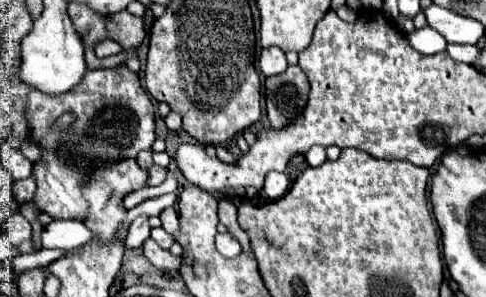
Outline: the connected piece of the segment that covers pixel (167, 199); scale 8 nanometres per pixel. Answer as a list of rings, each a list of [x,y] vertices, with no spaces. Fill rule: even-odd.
[[[167,193],[158,197],[147,199],[127,211],[127,221],[122,230],[117,234],[117,240],[124,242],[131,222],[140,215],[159,216],[167,207],[172,206],[177,200],[175,193]]]

